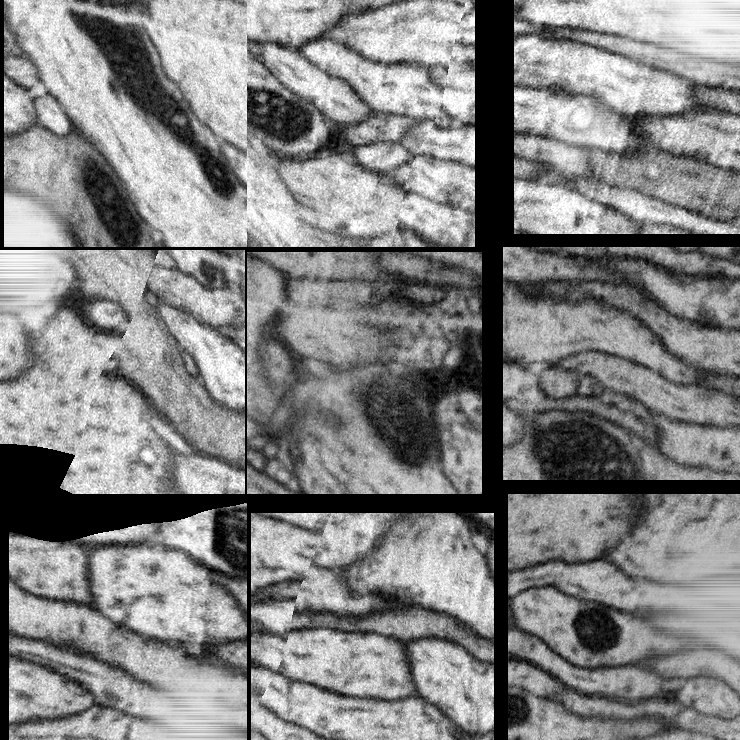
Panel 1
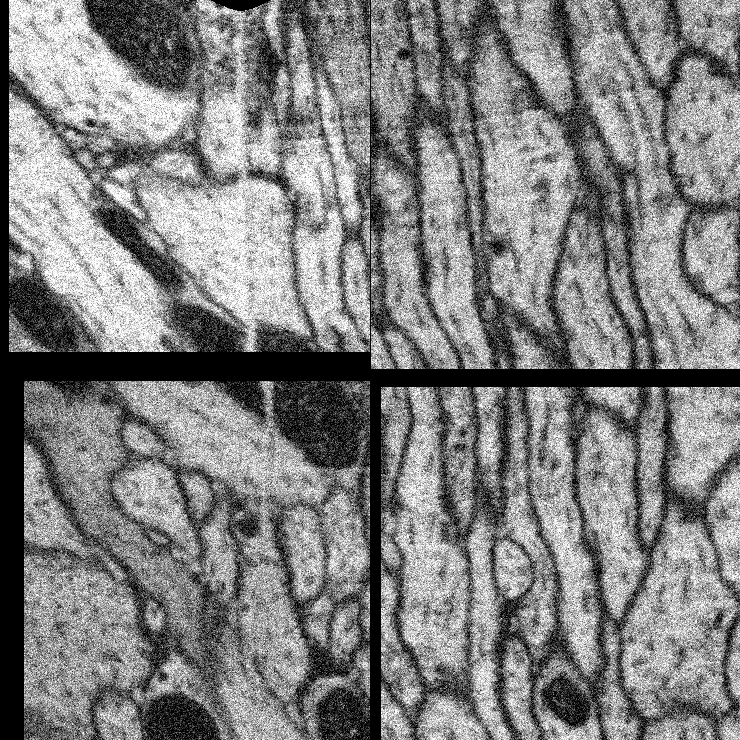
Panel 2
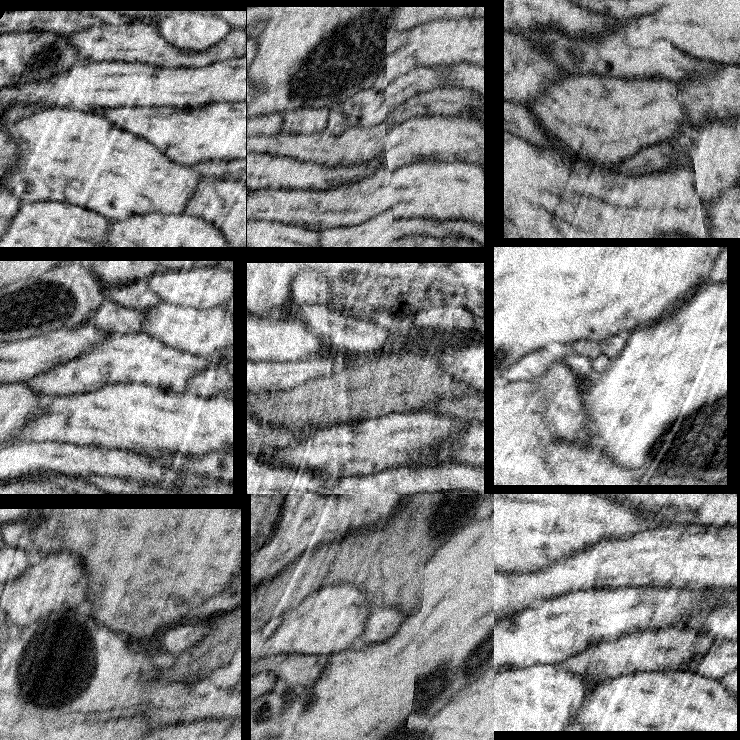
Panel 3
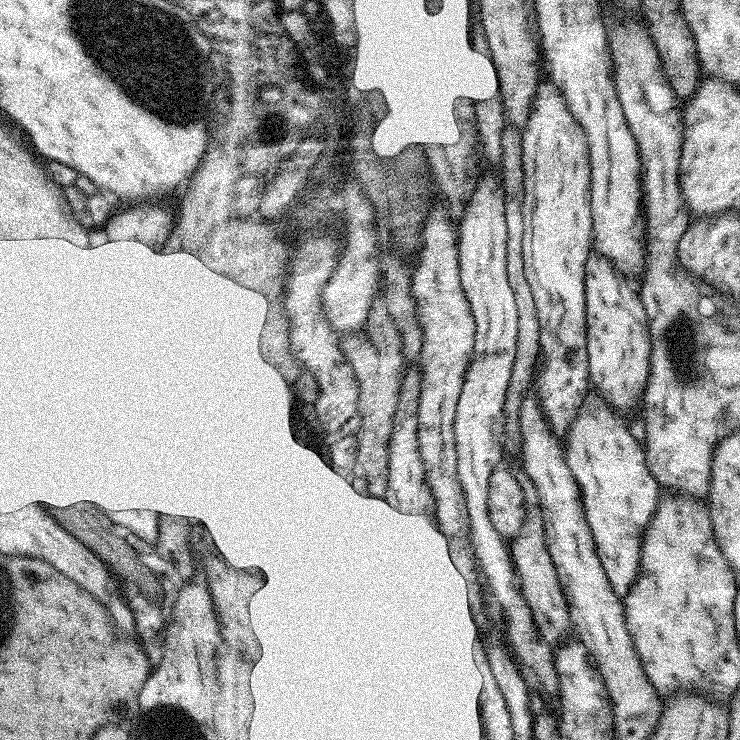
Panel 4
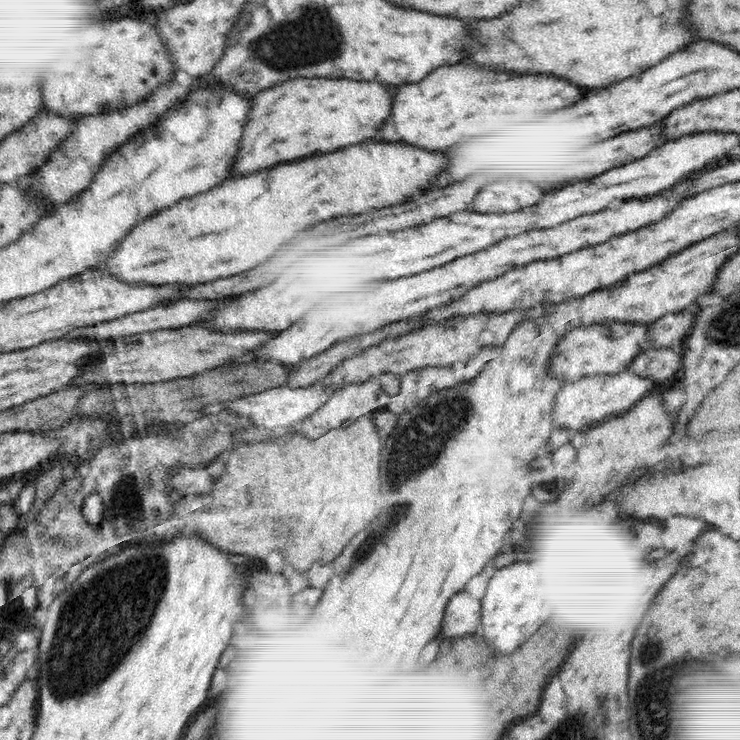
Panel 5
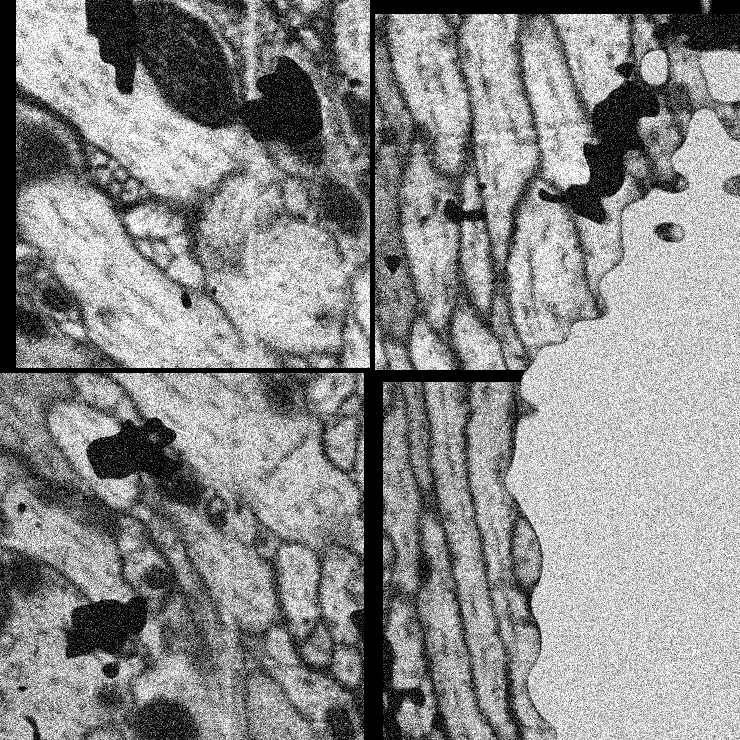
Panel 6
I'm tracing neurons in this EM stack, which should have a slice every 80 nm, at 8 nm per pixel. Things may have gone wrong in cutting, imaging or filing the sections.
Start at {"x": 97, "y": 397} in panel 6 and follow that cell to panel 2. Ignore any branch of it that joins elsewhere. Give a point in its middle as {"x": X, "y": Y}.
{"x": 141, "y": 442}

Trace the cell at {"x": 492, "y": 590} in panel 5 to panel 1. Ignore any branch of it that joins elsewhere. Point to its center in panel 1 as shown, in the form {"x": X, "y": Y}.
{"x": 238, "y": 382}

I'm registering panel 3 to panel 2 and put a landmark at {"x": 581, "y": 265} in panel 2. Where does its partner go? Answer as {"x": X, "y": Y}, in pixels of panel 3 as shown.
{"x": 683, "y": 67}

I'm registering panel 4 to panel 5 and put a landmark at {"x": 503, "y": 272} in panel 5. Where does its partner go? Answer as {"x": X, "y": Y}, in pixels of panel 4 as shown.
{"x": 429, "y": 489}

